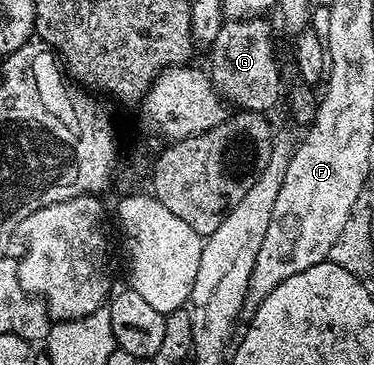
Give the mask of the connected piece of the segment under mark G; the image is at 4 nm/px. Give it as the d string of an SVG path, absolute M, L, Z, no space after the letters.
M260 16L222 21L219 36L215 36L208 51L209 62L213 65L213 85L220 90L222 98L232 105L234 102L237 105L234 107L241 110L269 112L269 109L283 98L282 63L277 62L277 50L273 47L273 30L265 20Z

